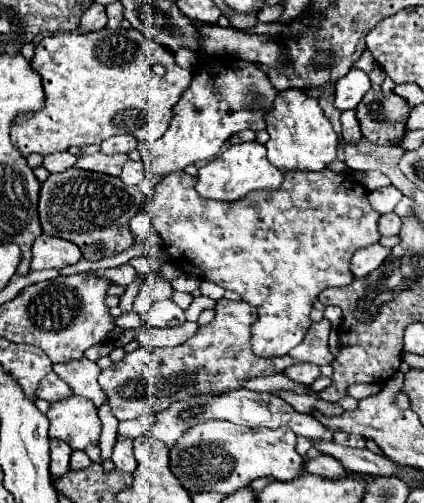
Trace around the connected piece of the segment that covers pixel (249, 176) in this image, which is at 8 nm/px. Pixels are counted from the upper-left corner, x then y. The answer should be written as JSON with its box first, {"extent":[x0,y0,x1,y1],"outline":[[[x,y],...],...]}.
{"extent":[197,141,283,201],"outline":[[[253,141],[253,143],[239,143],[231,145],[227,151],[223,151],[219,157],[209,161],[199,169],[197,175],[197,193],[205,199],[215,201],[237,201],[243,199],[247,193],[257,189],[277,189],[283,181],[283,171],[279,171],[275,165],[271,165],[265,157],[267,149],[265,145]]]}

